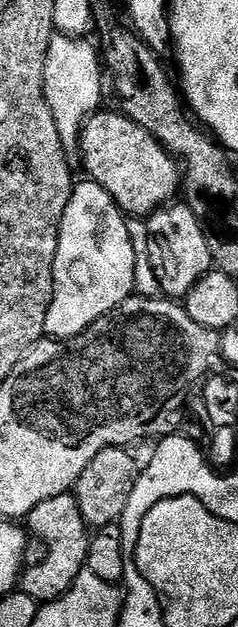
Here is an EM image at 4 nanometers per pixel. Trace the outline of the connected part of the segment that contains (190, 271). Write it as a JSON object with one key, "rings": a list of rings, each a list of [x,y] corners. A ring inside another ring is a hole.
{"rings":[[[169,204],[160,207],[150,215],[147,215],[146,223],[149,232],[149,260],[153,265],[154,275],[157,276],[160,285],[160,294],[168,300],[183,300],[188,293],[214,268],[212,257],[210,256],[210,244],[208,243],[208,233],[204,231],[204,223],[191,206],[187,204]]]}

